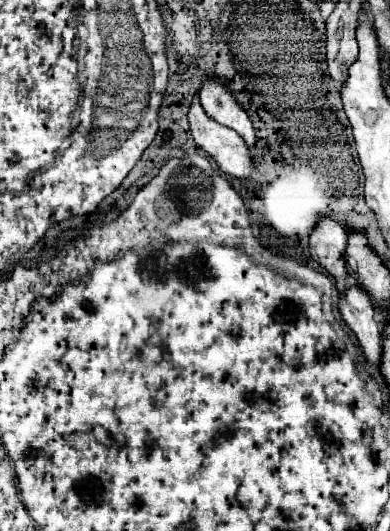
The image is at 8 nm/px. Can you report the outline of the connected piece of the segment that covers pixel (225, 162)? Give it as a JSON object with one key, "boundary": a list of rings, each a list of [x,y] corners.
{"boundary":[[[194,96],[190,104],[188,120],[196,146],[202,148],[206,154],[210,154],[224,174],[236,178],[248,178],[252,174],[254,166],[246,142],[234,130],[224,128],[222,124],[210,120],[198,96]]]}

